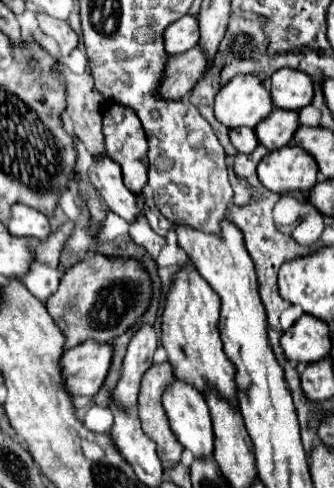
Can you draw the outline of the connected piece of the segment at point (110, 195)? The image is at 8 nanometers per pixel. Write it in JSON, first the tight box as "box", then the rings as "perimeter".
{"box":[90,157,144,221],"perimeter":[[[108,157],[96,159],[96,163],[90,167],[90,179],[94,187],[100,191],[100,195],[104,197],[110,211],[120,215],[122,219],[132,221],[136,219],[136,215],[144,213],[144,207],[140,207],[142,195],[132,193],[122,183],[122,171],[112,159]]]}

